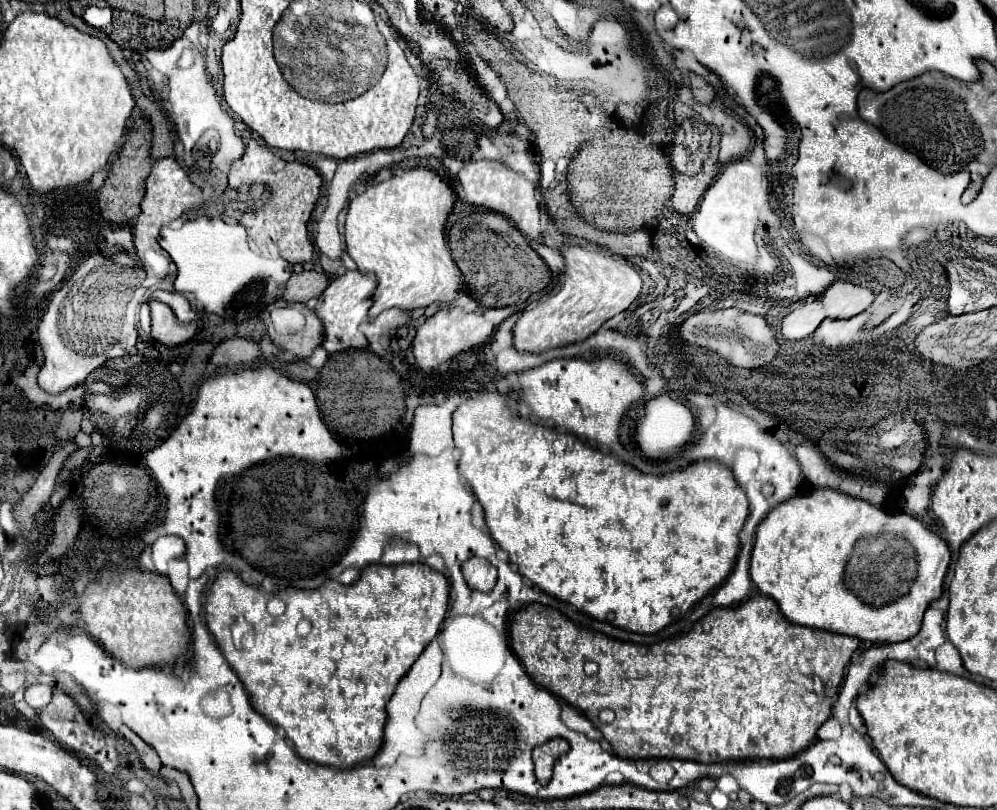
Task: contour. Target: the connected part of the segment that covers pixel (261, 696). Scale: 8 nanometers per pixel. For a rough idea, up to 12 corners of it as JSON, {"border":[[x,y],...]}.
{"border":[[219,571],[209,631],[303,759],[381,749],[445,575],[274,594]]}

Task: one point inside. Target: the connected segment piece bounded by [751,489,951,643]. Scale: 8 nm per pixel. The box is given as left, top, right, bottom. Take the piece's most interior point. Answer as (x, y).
(801, 548)

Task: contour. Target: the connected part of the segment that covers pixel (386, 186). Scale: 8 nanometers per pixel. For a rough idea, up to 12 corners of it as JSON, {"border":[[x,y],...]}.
{"border":[[427,167],[347,209],[369,317],[459,297],[445,243],[457,197]]}

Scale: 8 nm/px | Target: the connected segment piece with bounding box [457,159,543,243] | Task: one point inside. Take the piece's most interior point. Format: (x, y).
(491, 184)

